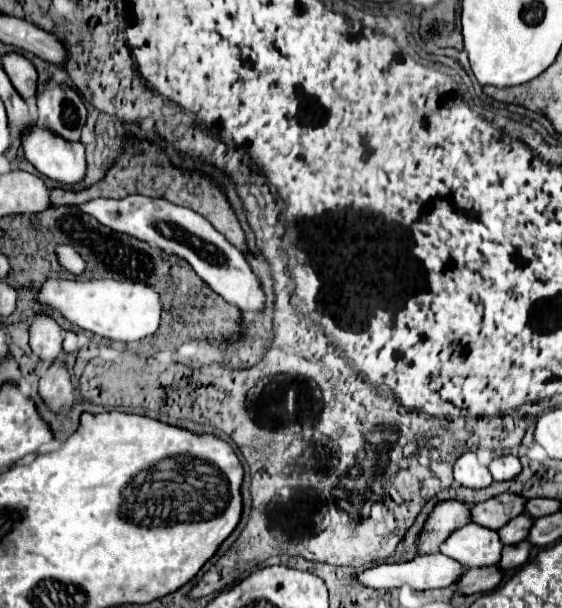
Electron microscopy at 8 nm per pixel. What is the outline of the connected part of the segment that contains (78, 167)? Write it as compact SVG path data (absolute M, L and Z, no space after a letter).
M39 125L25 127L19 135L19 141L23 145L25 157L29 159L29 163L33 163L33 167L39 173L43 173L49 179L53 179L57 183L63 183L63 185L81 183L81 179L85 175L85 147L83 147L81 141L61 139L57 133L45 129L45 127L39 127Z

